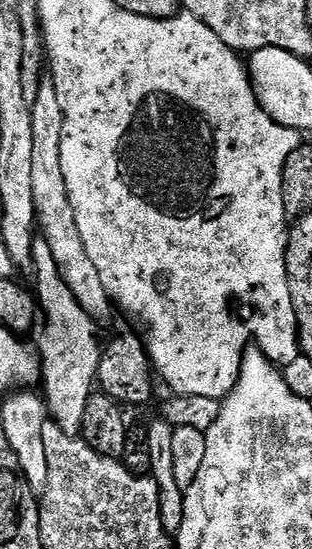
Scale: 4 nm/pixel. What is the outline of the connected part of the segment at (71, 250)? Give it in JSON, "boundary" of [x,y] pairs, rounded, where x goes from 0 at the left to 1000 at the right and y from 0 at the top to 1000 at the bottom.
{"boundary":[[[147,137],[131,142],[122,173],[103,180],[99,193],[106,290],[96,328],[106,337],[119,415],[131,434],[160,450],[160,461],[173,464],[189,505],[250,546],[253,557],[288,574],[298,585],[330,588],[356,577],[365,556],[327,517],[311,486],[292,477],[288,464],[276,463],[247,401],[237,399],[221,348],[212,344],[212,326],[199,317],[196,264],[208,211],[199,209],[183,162],[170,155],[163,138]]]}

